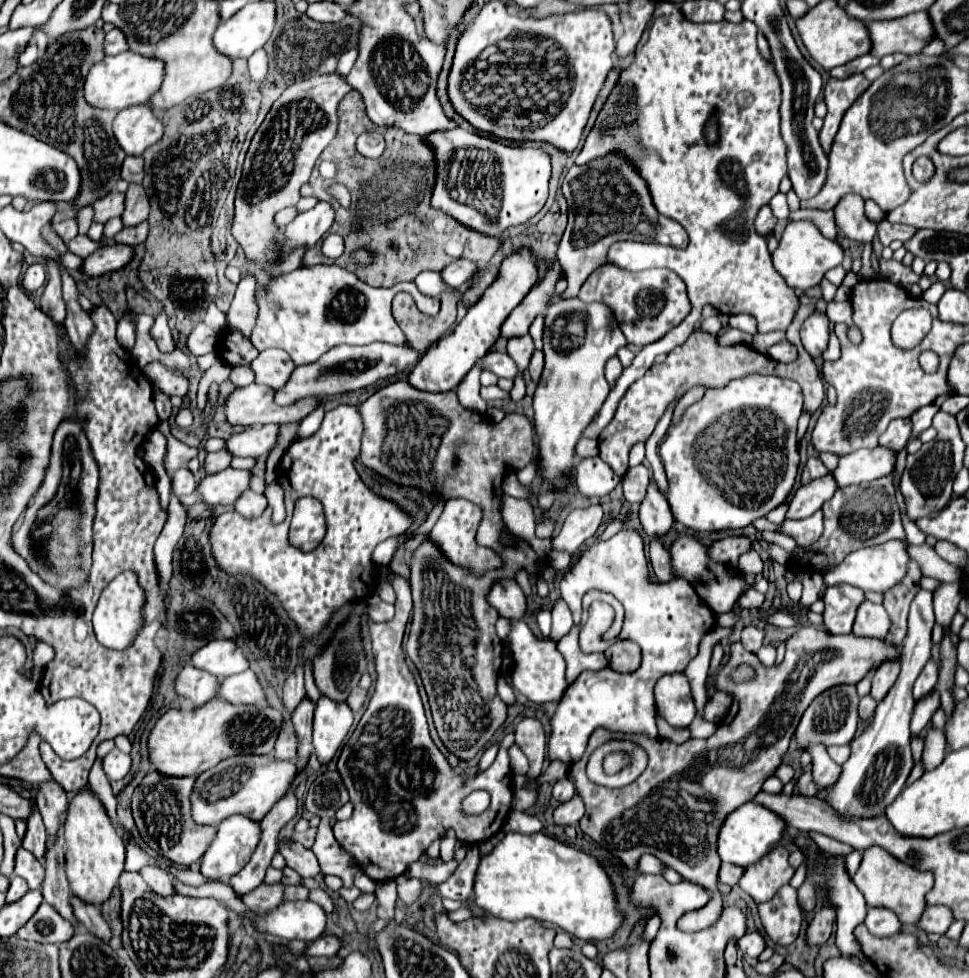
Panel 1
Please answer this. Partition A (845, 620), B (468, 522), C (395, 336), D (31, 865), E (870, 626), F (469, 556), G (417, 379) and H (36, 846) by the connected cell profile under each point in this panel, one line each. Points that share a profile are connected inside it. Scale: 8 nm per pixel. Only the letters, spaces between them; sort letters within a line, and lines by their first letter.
A
B F
C
D
E
G
H

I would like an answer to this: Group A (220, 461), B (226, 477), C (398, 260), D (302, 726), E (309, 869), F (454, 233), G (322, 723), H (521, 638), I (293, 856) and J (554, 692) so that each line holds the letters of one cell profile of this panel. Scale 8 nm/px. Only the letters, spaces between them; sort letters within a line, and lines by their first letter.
A
B
C F
D
E I
G
H J

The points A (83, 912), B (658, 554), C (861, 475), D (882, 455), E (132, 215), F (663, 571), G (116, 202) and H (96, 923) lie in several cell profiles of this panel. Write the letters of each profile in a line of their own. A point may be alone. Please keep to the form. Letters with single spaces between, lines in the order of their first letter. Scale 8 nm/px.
A H
B F
C D
E
G

